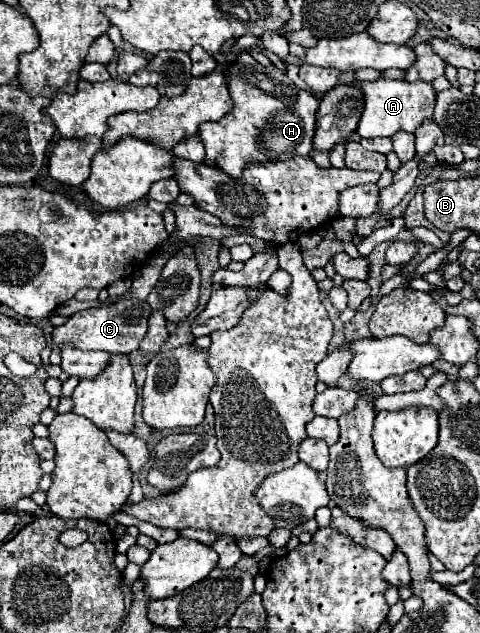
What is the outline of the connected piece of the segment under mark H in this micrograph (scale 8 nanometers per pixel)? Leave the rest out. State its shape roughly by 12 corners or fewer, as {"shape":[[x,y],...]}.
{"shape":[[248,52],[198,136],[236,178],[310,154],[318,98]]}

